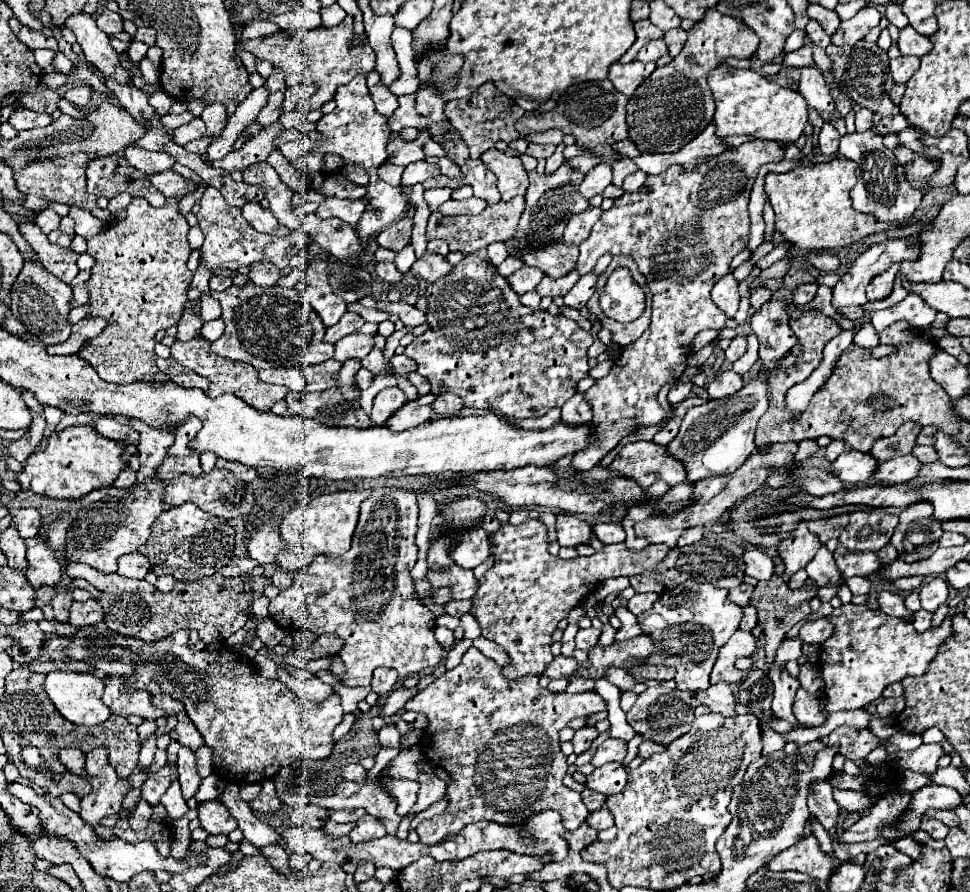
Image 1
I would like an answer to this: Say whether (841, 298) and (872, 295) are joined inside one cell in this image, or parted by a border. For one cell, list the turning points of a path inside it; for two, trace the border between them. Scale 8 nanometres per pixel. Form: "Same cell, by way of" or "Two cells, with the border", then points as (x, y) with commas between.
Two cells, with the border (868, 301), (866, 288), (873, 280), (873, 277), (884, 273), (891, 265), (901, 262)

